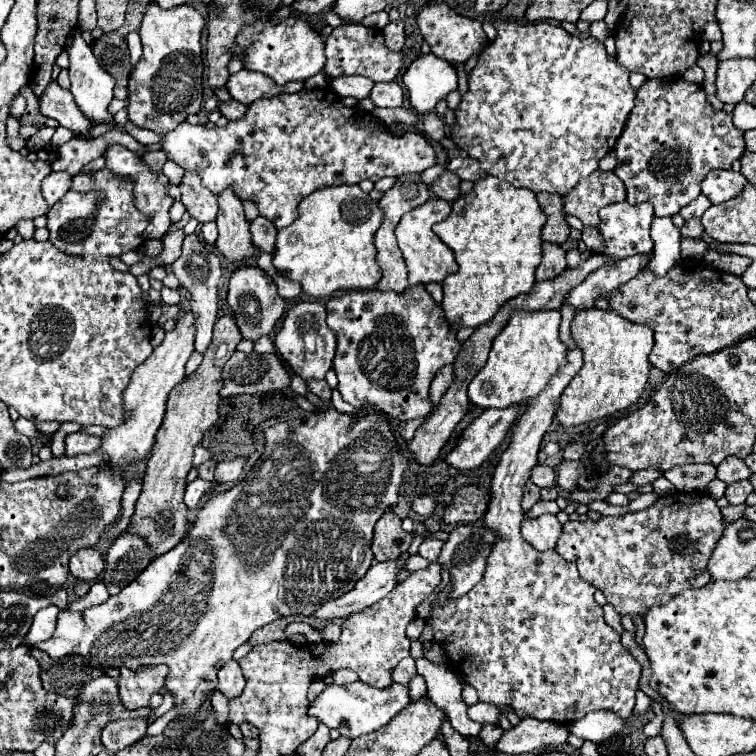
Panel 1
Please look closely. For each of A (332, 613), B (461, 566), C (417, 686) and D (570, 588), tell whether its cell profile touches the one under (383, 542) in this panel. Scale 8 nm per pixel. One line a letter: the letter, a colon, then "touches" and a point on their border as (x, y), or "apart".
A: touches (385, 560)
B: apart
C: apart
D: apart

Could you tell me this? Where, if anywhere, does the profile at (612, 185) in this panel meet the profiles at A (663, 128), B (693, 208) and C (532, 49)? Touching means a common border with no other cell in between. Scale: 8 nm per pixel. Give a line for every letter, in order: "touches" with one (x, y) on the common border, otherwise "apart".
A: touches (623, 184)
B: apart
C: touches (578, 181)

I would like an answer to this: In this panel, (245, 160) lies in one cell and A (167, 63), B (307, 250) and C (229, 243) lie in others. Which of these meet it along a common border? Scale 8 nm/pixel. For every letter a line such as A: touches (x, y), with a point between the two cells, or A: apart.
A: touches (174, 127)
B: touches (311, 193)
C: touches (232, 190)

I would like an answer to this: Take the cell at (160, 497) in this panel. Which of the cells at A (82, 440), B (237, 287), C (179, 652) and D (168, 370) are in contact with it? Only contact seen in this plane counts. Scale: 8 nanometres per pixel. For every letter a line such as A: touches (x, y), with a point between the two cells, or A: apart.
A: apart
B: touches (238, 327)
C: touches (176, 543)
D: touches (163, 416)

